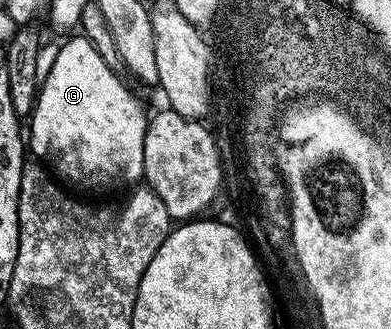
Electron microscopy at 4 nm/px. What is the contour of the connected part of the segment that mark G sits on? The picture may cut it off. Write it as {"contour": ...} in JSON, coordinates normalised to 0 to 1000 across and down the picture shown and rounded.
{"contour":[[[192,103],[164,122],[171,125],[151,134],[146,188],[136,188],[125,237],[105,249],[90,337],[74,356],[77,471],[82,462],[92,489],[128,505],[153,550],[174,547],[202,571],[235,571],[243,584],[263,584],[271,571],[315,571],[322,559],[353,562],[366,547],[366,459],[379,343],[366,343],[353,298],[304,246],[307,222],[281,207],[269,176],[258,176],[258,164],[238,152],[220,109]]]}

